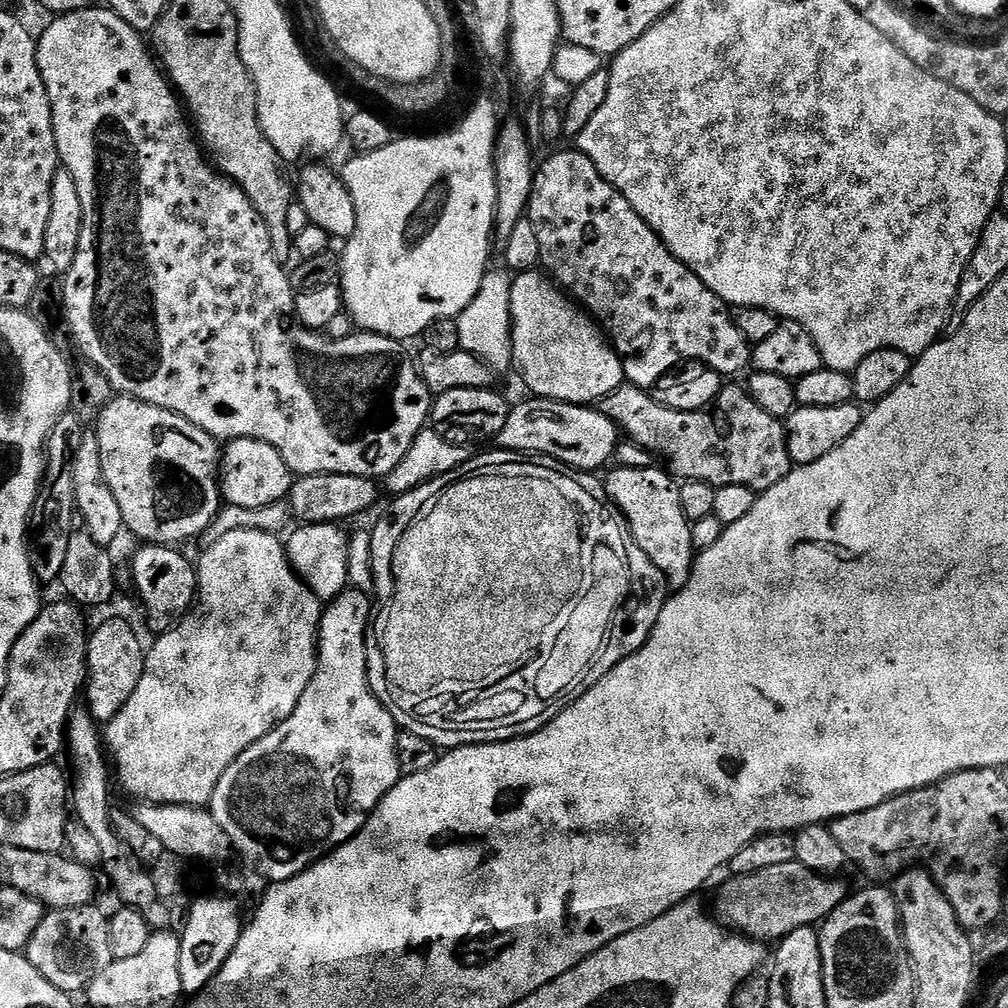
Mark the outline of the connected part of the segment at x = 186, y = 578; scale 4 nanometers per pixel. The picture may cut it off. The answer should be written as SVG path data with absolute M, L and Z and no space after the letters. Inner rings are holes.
M145 543L143 548L148 556L134 557L132 572L136 575L136 588L144 599L144 608L148 611L148 624L152 628L157 628L157 633L163 634L193 607L198 595L198 576L194 571L193 561L191 564L180 553L183 551L172 546L149 543ZM160 576L165 576L168 580L160 580Z

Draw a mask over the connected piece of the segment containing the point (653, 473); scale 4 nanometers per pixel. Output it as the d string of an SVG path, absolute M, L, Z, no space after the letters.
M657 466L650 470L637 468L613 467L613 472L606 476L608 498L613 505L624 515L628 529L632 531L631 543L644 551L647 563L662 577L673 589L679 590L688 581L694 563L694 549L692 546L692 526L682 510L680 489L677 481L663 467Z

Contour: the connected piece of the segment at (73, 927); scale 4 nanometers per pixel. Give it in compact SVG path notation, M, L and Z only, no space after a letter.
M91 903L81 908L51 909L42 918L42 926L34 930L34 938L30 938L26 949L30 966L34 966L34 970L46 978L46 982L58 986L58 990L69 994L83 993L92 980L113 962L109 913L96 907L95 903Z

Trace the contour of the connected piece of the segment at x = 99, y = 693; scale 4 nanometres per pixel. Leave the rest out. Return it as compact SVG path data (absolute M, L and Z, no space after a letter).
M110 618L89 633L84 685L85 705L97 723L107 724L130 700L145 670L146 650L131 624L122 618Z

